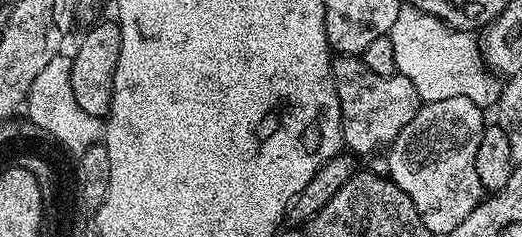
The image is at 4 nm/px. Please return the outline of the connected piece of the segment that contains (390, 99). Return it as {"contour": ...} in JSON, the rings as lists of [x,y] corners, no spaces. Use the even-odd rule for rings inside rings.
{"contour":[[[336,54],[331,60],[331,80],[341,105],[343,141],[348,152],[370,157],[390,148],[397,133],[418,113],[421,100],[415,94],[413,81],[400,75],[378,75],[363,64],[358,55]]]}

